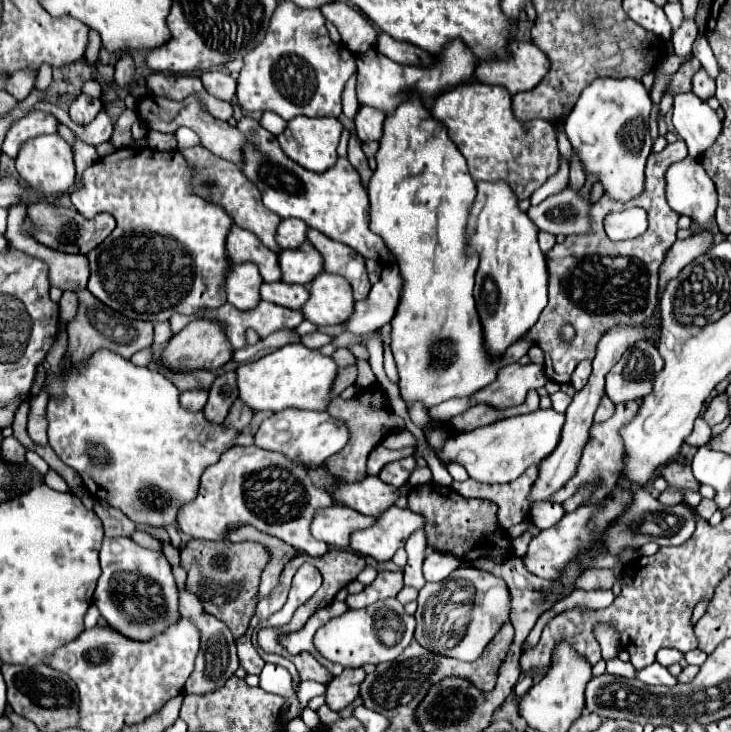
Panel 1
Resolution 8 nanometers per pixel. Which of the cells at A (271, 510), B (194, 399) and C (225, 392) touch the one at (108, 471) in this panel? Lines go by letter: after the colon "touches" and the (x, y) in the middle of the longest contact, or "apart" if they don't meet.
A: touches (199, 482)
B: touches (184, 408)
C: touches (209, 421)

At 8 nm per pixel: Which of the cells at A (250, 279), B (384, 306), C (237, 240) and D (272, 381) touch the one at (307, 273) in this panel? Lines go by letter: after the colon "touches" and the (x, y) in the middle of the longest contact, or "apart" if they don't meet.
A: apart
B: apart
C: touches (278, 265)
D: apart

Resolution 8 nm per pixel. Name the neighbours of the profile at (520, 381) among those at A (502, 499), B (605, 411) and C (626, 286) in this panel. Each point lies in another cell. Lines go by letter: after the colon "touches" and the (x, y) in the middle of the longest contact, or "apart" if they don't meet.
A: apart
B: apart
C: touches (545, 373)

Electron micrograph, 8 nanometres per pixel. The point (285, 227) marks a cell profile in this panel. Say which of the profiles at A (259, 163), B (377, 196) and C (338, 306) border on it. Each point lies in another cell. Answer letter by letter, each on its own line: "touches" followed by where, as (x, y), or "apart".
A: touches (297, 218)
B: apart
C: apart

